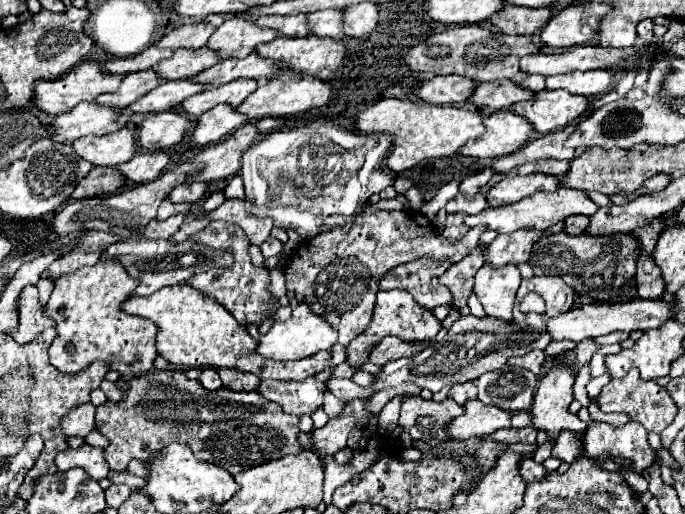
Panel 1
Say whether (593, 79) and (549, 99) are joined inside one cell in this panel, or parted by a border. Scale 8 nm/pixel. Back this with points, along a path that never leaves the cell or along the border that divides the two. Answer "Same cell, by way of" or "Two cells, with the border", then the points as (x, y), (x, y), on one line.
Two cells, with the border (546, 89), (567, 90), (570, 94), (587, 96), (592, 99)

